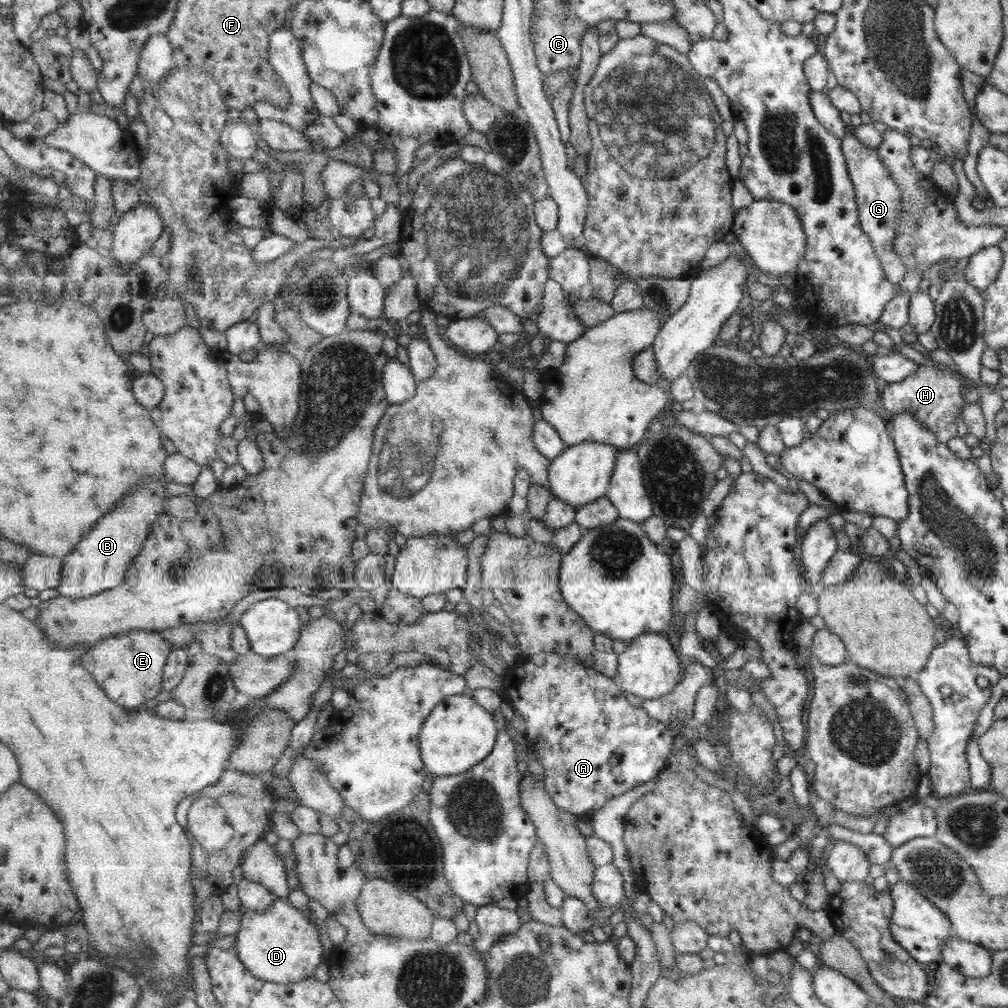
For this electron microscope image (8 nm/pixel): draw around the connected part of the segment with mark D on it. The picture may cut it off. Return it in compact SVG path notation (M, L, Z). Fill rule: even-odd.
M279 897L267 910L245 909L235 944L248 970L257 978L272 984L298 983L313 977L325 954L313 921L309 921L286 898Z

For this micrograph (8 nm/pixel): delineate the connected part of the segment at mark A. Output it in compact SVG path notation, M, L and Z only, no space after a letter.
M540 653L534 656L526 656L527 662L519 666L519 670L515 670L515 684L507 686L505 698L511 702L515 712L517 712L526 723L525 738L533 744L534 750L538 753L538 760L544 766L546 774L545 783L547 791L550 793L551 799L557 806L567 812L587 817L596 810L607 806L614 798L619 798L623 794L630 793L631 790L637 788L651 780L657 779L658 776L670 764L670 756L673 754L674 732L671 726L660 722L658 719L652 718L643 707L635 707L630 703L624 691L620 688L616 678L597 671L594 667L585 668L582 666L582 660L567 654L558 653Z

